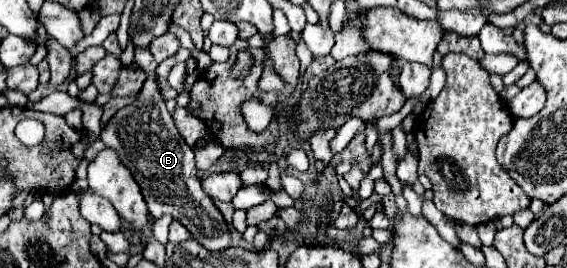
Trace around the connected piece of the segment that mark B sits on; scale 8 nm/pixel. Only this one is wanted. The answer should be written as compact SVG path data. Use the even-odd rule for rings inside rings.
M148 73L148 79L144 81L136 101L120 109L104 127L100 137L110 149L116 149L120 161L132 171L134 179L142 187L142 195L154 219L172 215L206 249L224 251L232 245L228 223L224 221L220 209L214 205L212 197L208 197L200 187L194 151L178 133L172 115L166 109L156 73Z

